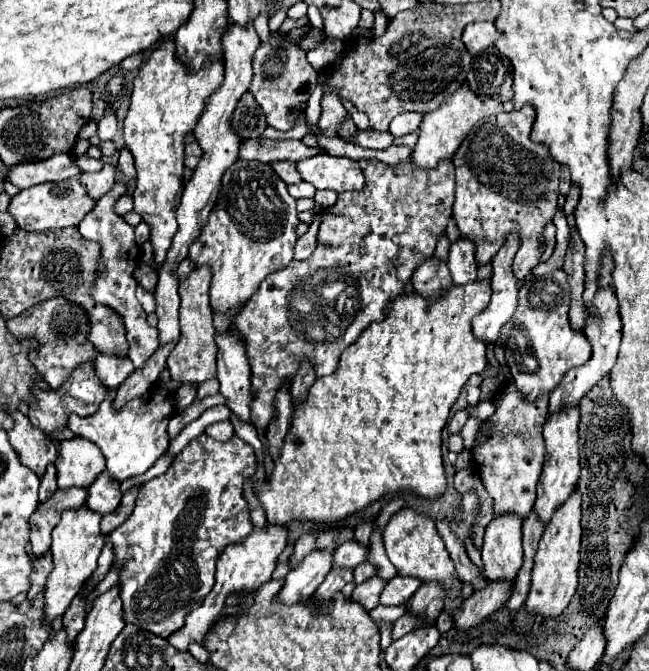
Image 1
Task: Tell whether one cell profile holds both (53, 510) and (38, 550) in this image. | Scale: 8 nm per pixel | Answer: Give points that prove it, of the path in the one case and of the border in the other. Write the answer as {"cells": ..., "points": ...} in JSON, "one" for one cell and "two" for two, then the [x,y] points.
{"cells":"one","points":[[43,522],[41,547]]}

